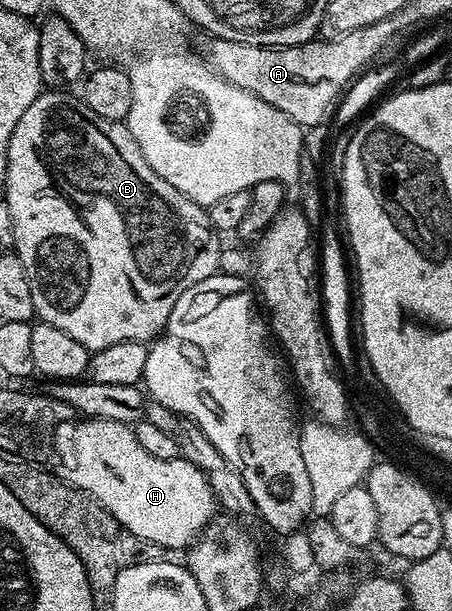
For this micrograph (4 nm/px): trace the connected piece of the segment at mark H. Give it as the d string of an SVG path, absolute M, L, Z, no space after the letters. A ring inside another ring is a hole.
M75 417L54 430L52 451L62 462L61 478L71 487L95 499L122 531L144 537L167 552L189 548L215 518L216 500L206 474L181 457L159 461L150 456L136 441L131 424Z

